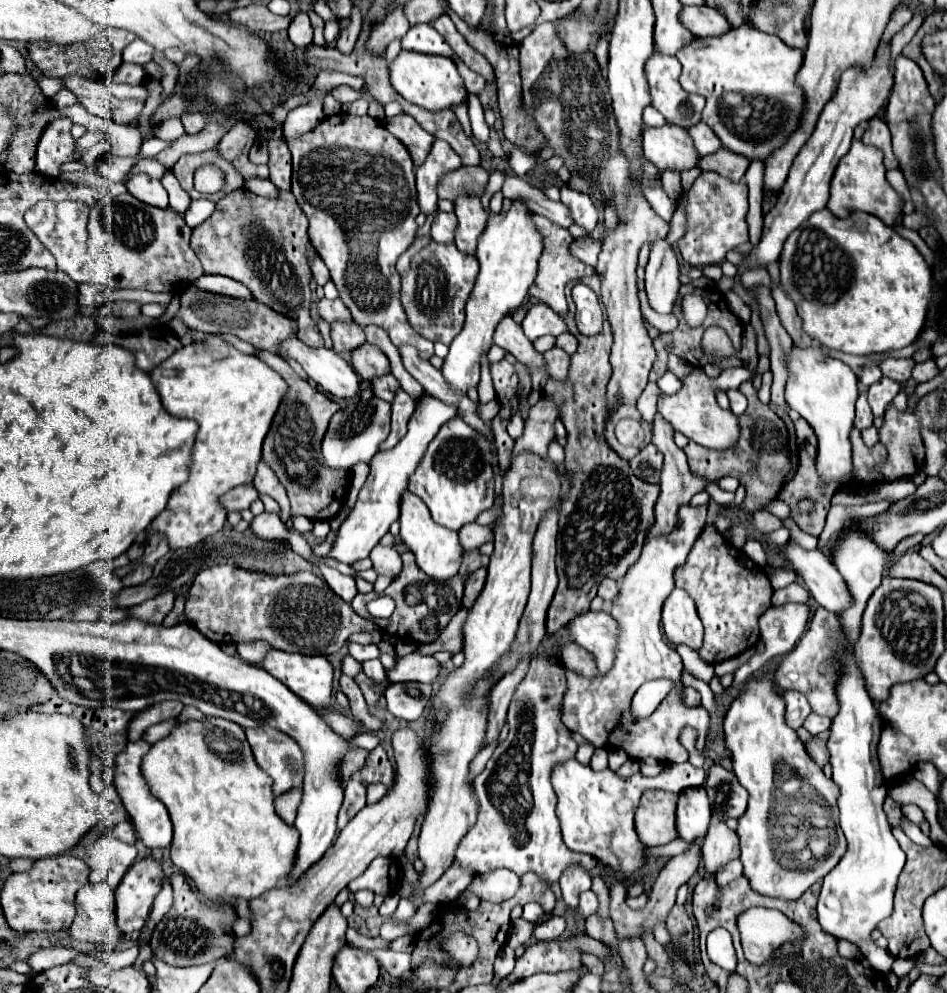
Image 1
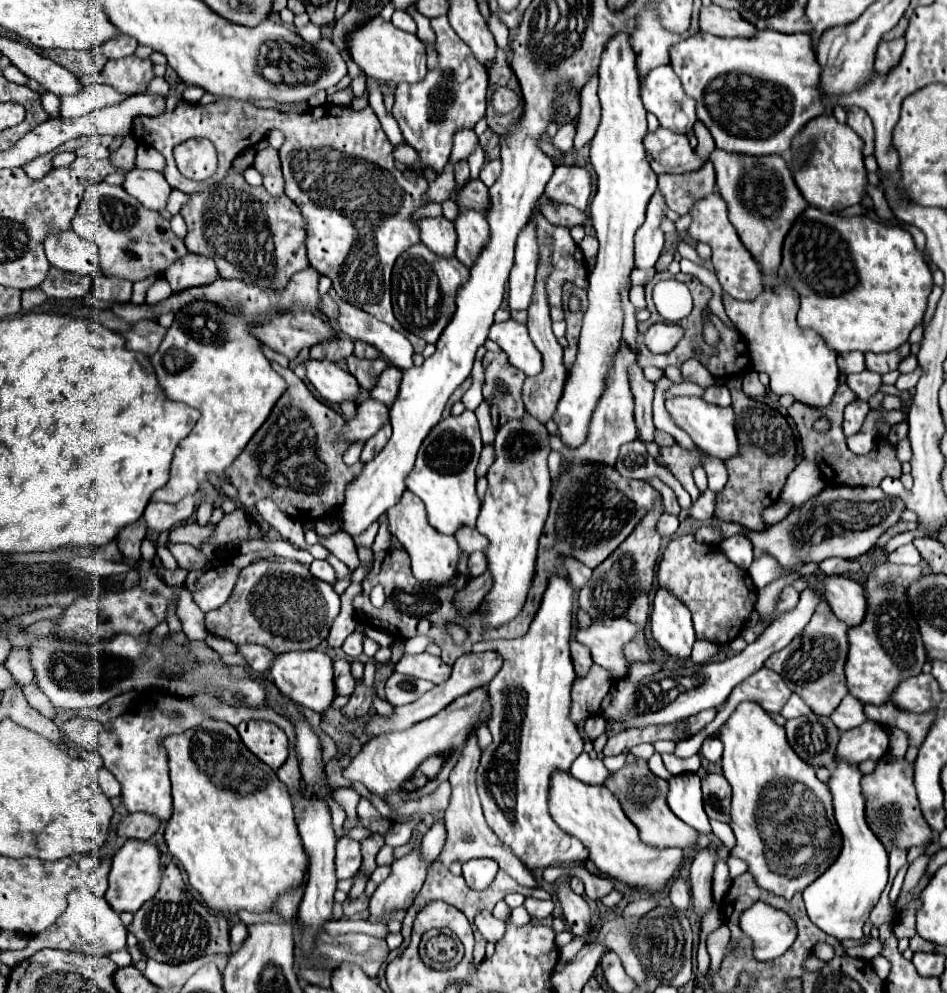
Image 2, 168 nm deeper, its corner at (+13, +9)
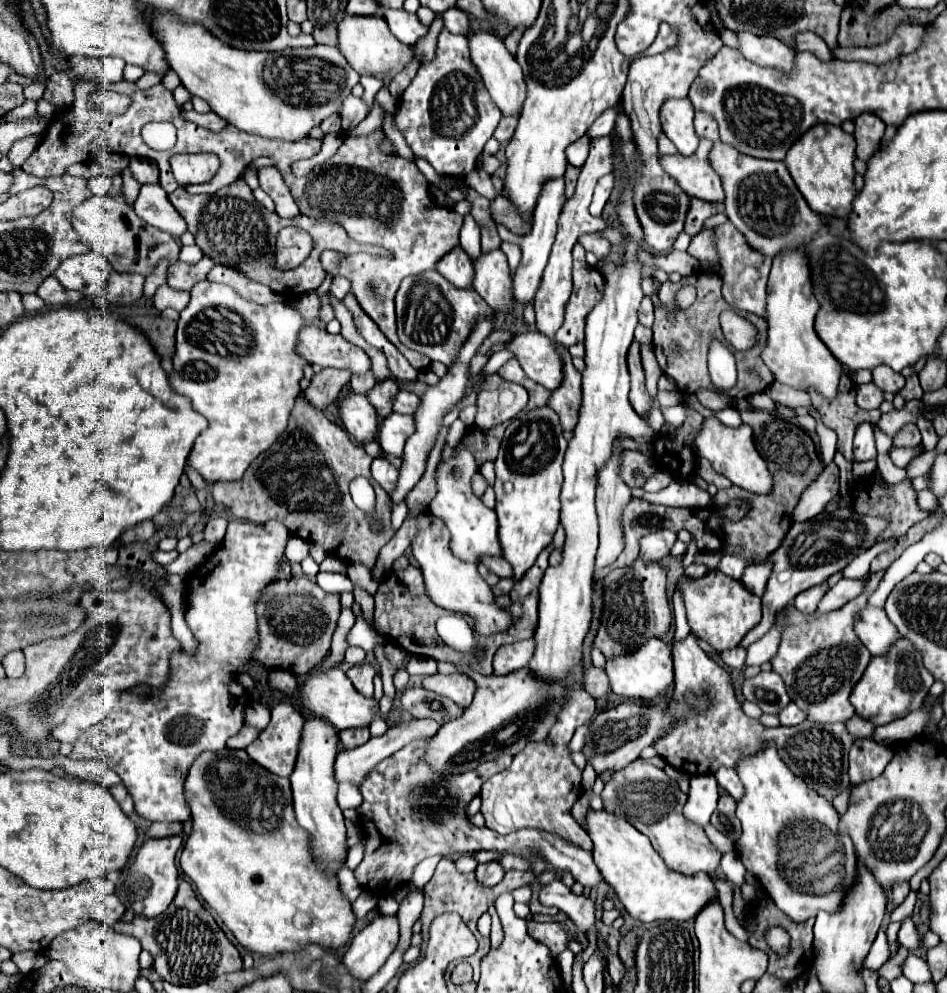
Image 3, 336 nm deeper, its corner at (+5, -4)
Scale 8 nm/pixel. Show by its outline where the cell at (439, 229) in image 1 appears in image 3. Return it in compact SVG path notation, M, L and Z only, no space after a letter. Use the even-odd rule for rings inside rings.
M456 246L454 250L448 252L448 256L444 256L438 264L436 270L454 286L458 288L466 288L472 286L472 260L470 256Z

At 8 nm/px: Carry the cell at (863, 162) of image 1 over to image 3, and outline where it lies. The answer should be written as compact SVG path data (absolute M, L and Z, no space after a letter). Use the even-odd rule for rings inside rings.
M816 124L810 128L786 154L786 166L806 198L808 206L824 216L846 220L852 212L852 200L856 198L854 186L854 160L856 160L856 140L852 134L840 130L832 124Z

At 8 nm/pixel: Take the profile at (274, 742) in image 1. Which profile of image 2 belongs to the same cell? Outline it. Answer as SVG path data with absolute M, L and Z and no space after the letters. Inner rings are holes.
M242 721L238 733L244 745L274 771L288 757L288 743L284 731L270 721Z

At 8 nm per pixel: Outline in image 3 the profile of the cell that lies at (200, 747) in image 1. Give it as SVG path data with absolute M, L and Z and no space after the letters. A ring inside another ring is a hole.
M224 748L220 752L202 752L194 760L186 776L184 796L192 810L192 832L184 844L180 868L246 950L276 954L300 950L312 942L326 948L340 948L350 940L356 922L350 902L342 896L338 880L326 878L316 868L308 852L306 834L294 818L288 778L270 774L252 762L246 750Z

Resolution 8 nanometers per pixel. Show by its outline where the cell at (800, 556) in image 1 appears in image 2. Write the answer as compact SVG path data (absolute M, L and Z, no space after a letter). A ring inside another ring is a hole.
M832 575L832 577L812 577L812 587L822 591L834 615L848 627L856 627L864 621L868 603L864 597L864 587L860 583L844 575Z

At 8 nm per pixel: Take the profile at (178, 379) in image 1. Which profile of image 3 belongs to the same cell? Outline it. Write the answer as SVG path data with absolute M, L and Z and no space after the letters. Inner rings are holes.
M198 282L192 288L192 298L182 310L176 332L174 370L168 374L172 390L192 400L192 408L208 420L208 430L196 438L196 444L188 456L192 466L206 482L238 480L250 462L268 450L276 438L286 430L294 400L300 392L300 380L304 376L306 360L296 356L294 344L302 326L300 314L286 304L254 304L240 298L230 286L214 282Z

